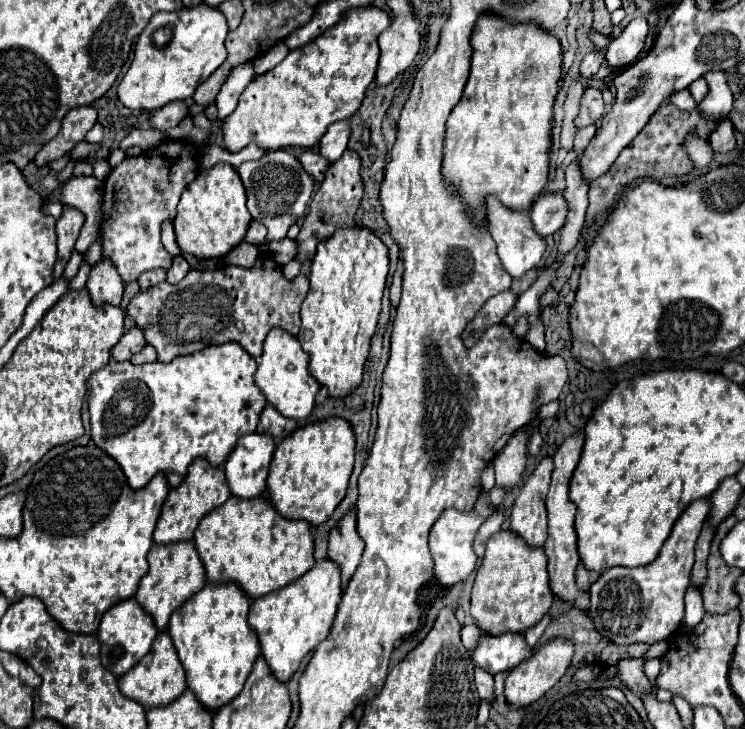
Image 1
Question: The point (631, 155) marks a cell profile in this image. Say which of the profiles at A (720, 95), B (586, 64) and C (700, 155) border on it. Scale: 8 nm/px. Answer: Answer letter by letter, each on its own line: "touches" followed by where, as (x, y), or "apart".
A: touches (705, 118)
B: apart
C: touches (686, 150)

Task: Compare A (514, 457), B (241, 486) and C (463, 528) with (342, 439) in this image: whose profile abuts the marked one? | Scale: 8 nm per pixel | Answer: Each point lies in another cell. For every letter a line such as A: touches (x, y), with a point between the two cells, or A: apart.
A: apart
B: touches (269, 468)
C: apart

